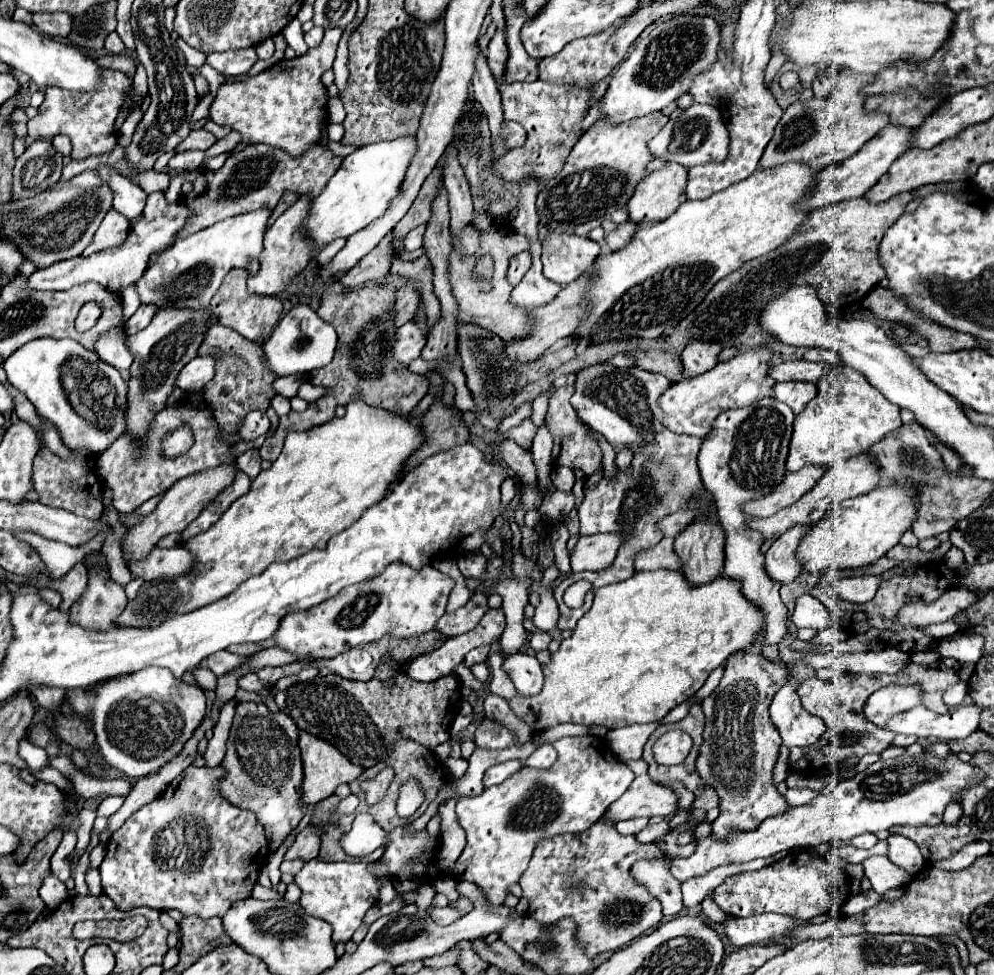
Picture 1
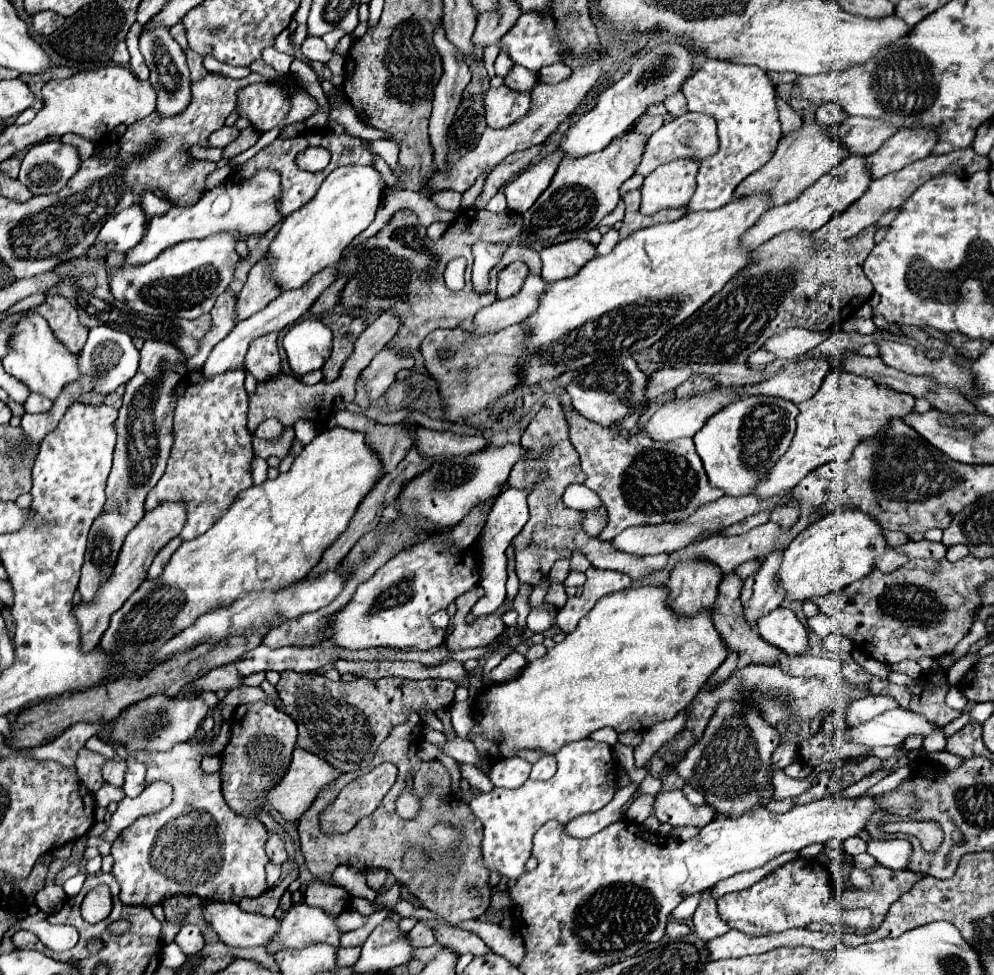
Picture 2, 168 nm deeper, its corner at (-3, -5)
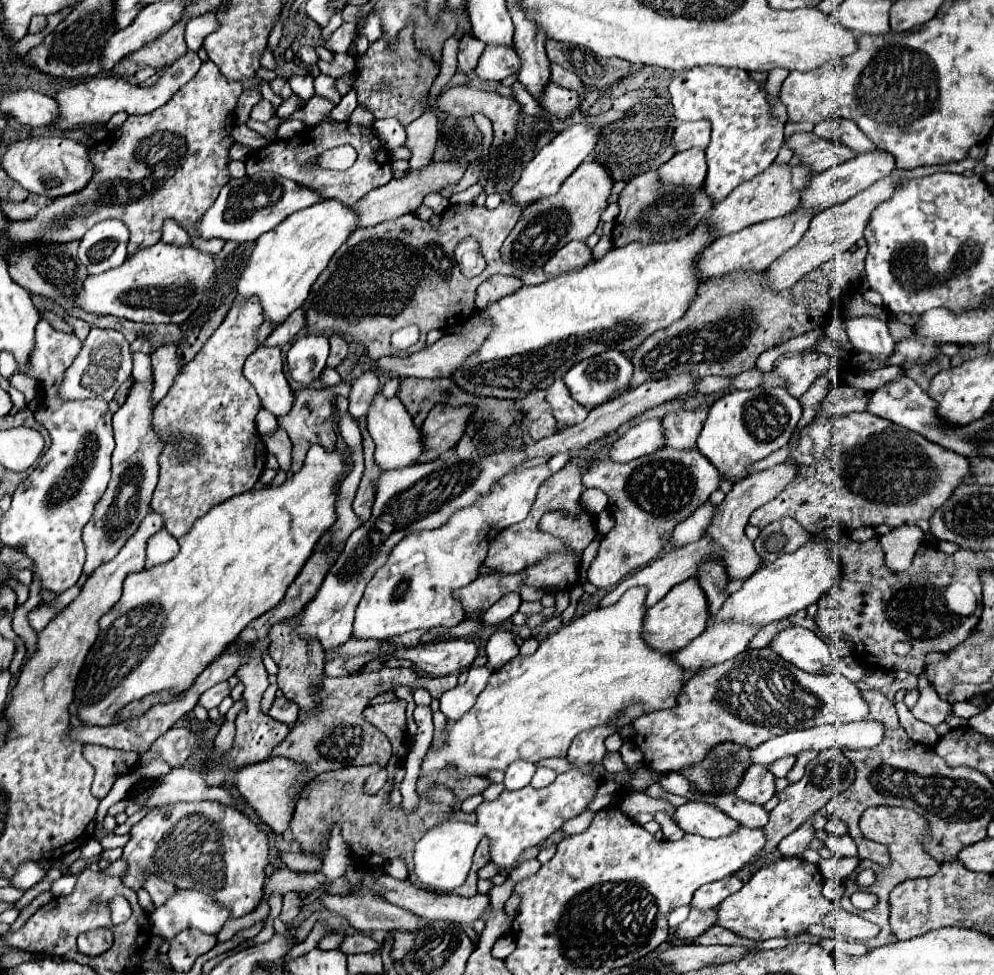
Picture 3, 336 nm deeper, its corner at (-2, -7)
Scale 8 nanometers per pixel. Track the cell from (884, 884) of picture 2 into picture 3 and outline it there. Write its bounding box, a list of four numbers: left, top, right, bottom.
[839,806,939,950]

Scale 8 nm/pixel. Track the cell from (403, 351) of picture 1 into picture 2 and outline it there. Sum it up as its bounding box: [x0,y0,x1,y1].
[362,348,414,400]

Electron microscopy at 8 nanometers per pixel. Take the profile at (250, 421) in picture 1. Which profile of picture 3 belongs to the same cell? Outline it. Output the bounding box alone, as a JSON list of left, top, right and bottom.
[263,428,291,472]

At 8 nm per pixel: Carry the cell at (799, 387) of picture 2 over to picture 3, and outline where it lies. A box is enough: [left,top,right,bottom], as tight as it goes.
[775,352,829,398]

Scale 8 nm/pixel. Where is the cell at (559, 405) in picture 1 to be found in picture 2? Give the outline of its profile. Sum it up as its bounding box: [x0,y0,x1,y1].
[508,396,668,586]

